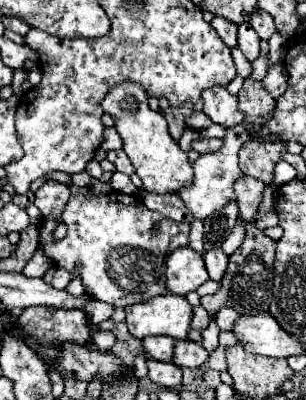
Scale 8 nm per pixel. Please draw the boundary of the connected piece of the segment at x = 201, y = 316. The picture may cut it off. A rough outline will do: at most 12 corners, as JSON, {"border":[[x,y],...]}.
{"border":[[202,305],[192,309],[192,329],[204,331],[210,323]]}

